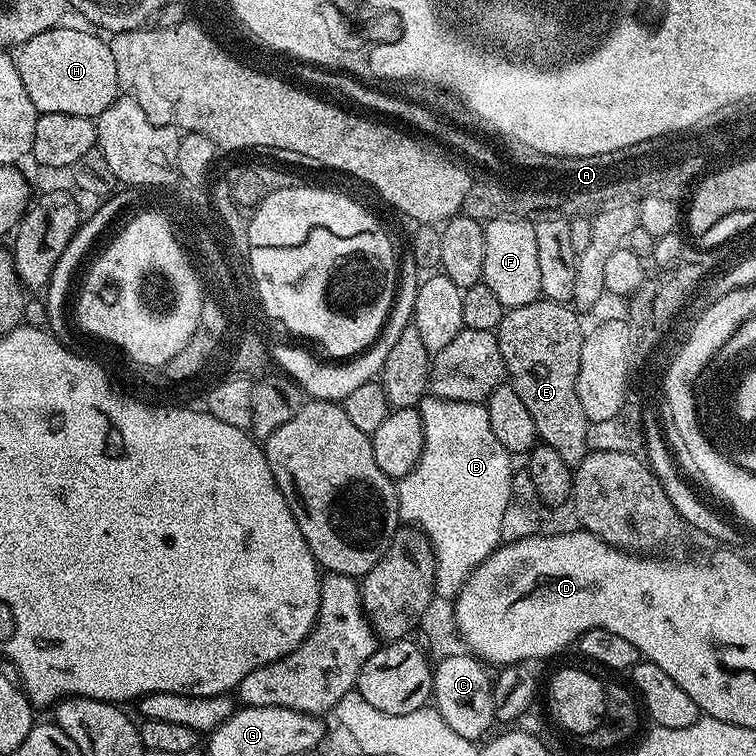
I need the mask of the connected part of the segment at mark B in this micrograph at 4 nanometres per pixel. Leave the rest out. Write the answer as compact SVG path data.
M429 394L420 401L418 407L424 427L422 454L414 470L410 470L410 474L396 484L396 497L401 521L419 528L432 544L436 555L436 591L443 594L447 588L458 590L468 580L468 575L500 547L502 514L506 514L512 489L513 457L504 449L502 442L494 438L488 409L484 404L454 402Z

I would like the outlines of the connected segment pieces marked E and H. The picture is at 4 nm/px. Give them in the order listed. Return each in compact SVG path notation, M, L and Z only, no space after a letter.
M541 298L526 306L507 309L495 331L498 338L498 350L502 350L502 362L507 379L518 394L518 398L522 398L522 406L530 410L530 418L534 418L537 437L556 450L571 468L580 465L588 451L586 430L589 422L585 411L582 410L577 392L578 365L581 361L582 342L585 335L584 326L581 326L577 315L579 313L569 305Z
M64 27L34 34L34 38L15 49L18 78L22 78L22 86L26 86L26 94L30 94L30 102L34 102L37 113L101 116L121 95L116 53L103 35L92 30L83 32L80 28Z

